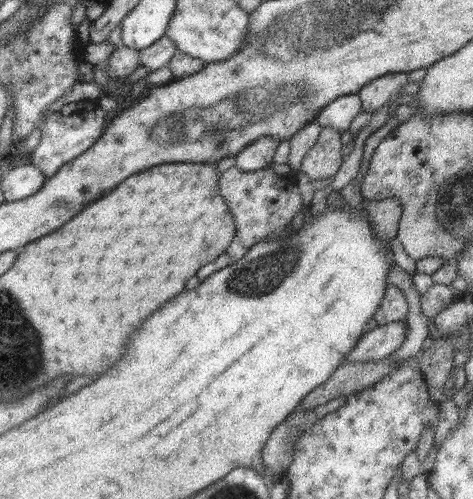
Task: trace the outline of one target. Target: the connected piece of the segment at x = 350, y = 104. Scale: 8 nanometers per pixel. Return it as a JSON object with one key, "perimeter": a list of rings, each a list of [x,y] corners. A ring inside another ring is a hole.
{"perimeter":[[[357,93],[341,95],[328,102],[312,121],[319,122],[319,130],[331,127],[342,132],[348,130],[351,119],[362,110]]]}

